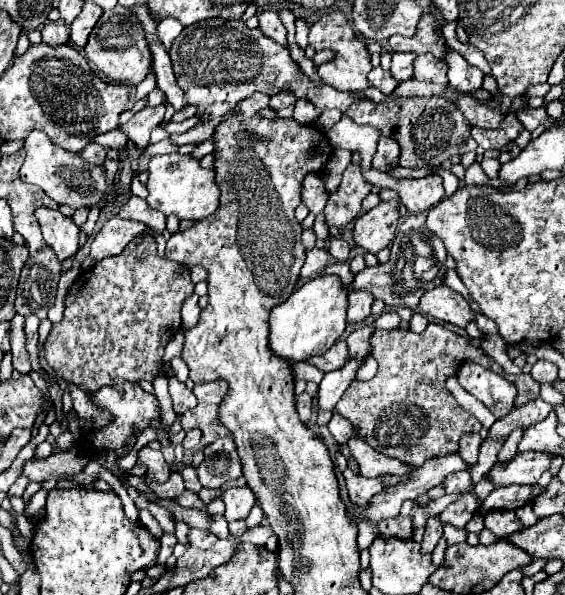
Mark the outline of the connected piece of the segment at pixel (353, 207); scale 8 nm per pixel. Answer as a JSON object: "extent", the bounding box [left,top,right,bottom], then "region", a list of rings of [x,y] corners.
{"extent":[324,151,372,227],"region":[[[354,151],[352,161],[344,171],[342,183],[336,193],[330,195],[324,217],[328,227],[344,227],[362,213],[362,199],[372,191],[372,185],[364,181],[360,171],[360,155]]]}

